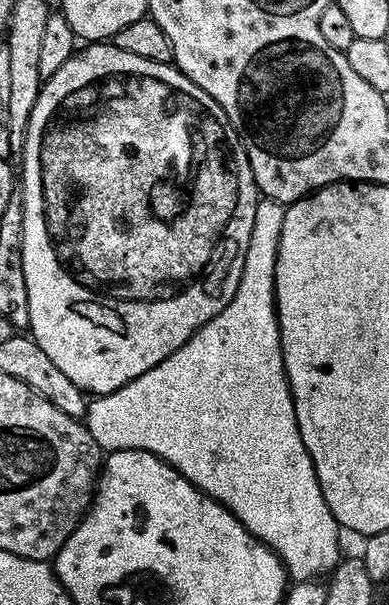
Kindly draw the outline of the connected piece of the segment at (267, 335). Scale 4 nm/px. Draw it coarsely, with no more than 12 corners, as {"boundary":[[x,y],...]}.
{"boundary":[[254,203],[231,302],[88,401],[106,453],[155,454],[294,581],[342,533],[277,325],[286,205]]}

